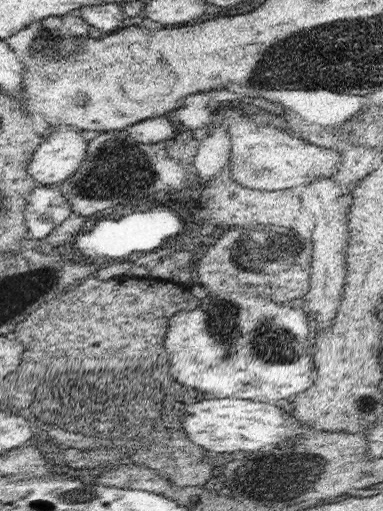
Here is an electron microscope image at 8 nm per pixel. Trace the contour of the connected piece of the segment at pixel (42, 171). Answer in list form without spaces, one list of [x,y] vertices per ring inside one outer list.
[[[59,128],[43,138],[43,144],[31,158],[27,172],[35,182],[43,186],[59,186],[67,180],[85,158],[87,144],[77,136],[75,128]]]

